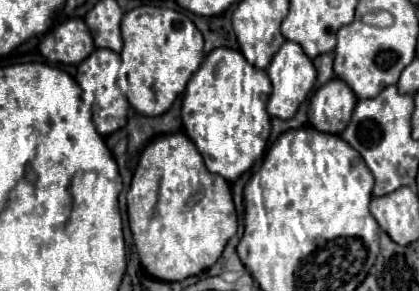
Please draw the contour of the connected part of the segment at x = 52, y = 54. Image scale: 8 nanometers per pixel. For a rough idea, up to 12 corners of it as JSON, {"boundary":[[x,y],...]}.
{"boundary":[[83,19],[49,31],[39,51],[51,63],[81,63],[93,53]]}

